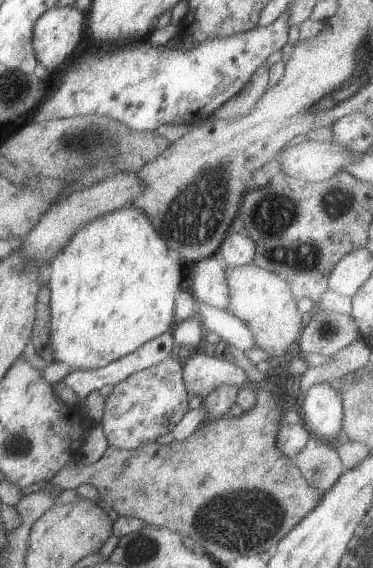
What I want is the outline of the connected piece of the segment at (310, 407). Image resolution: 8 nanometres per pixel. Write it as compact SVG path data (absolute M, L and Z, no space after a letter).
M330 382L316 383L304 395L301 416L311 434L327 442L342 437L344 404L338 389Z

